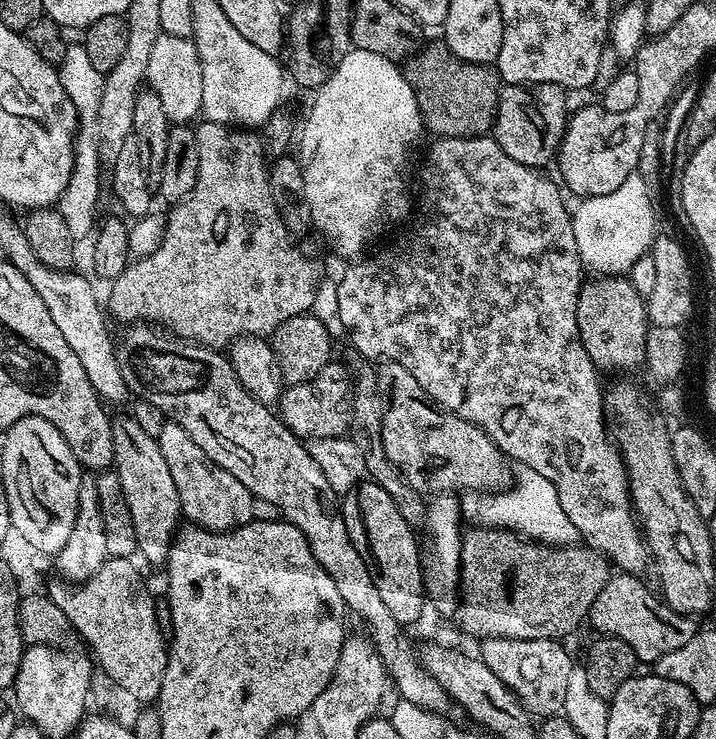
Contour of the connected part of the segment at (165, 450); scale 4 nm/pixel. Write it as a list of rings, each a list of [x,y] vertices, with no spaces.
[[[165,422],[158,437],[162,457],[166,460],[167,469],[177,486],[180,510],[185,521],[207,532],[232,532],[254,518],[254,497],[234,474],[215,464],[210,457],[182,430],[171,422]]]

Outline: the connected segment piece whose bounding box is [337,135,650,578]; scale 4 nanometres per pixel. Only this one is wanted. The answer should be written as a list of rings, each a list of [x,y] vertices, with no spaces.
[[[491,135],[475,136],[469,140],[441,136],[431,142],[433,144],[428,148],[428,157],[424,160],[425,168],[420,172],[420,197],[415,197],[414,200],[414,215],[410,220],[412,229],[409,230],[408,237],[401,244],[396,244],[369,260],[360,258],[349,263],[352,265],[345,270],[344,277],[338,280],[338,314],[347,339],[352,339],[353,346],[364,356],[384,356],[380,358],[410,370],[414,382],[422,386],[433,404],[481,428],[509,461],[517,460],[524,464],[520,466],[527,471],[542,474],[542,478],[546,478],[546,482],[554,486],[558,502],[562,502],[562,510],[566,510],[566,518],[574,522],[577,537],[587,547],[606,557],[609,565],[616,567],[617,564],[621,573],[643,577],[647,568],[649,571],[650,557],[644,533],[640,531],[636,513],[632,511],[632,497],[628,494],[628,469],[604,423],[602,384],[600,388],[596,381],[598,369],[590,362],[590,354],[586,354],[578,334],[576,307],[586,272],[580,263],[578,246],[574,242],[572,217],[569,209],[564,209],[565,193],[558,187],[555,179],[552,181],[550,177],[543,176],[545,173],[541,169],[514,162],[514,158],[510,158],[510,154],[506,154],[506,150],[502,150],[502,146],[498,146]]]

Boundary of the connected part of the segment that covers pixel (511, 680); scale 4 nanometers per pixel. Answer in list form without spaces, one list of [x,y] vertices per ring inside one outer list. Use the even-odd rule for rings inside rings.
[[[486,640],[479,645],[478,656],[520,700],[529,716],[547,718],[563,713],[566,702],[566,682],[570,682],[570,670],[574,666],[574,660],[571,660],[567,650],[559,648],[560,646],[555,640]]]

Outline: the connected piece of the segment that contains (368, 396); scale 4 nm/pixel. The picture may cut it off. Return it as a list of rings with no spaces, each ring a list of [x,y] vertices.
[[[373,365],[366,366],[353,383],[352,416],[348,431],[350,439],[358,446],[358,450],[362,450],[362,458],[368,467],[371,483],[382,486],[382,490],[386,490],[386,494],[394,498],[400,513],[412,516],[408,508],[426,508],[426,504],[421,493],[415,492],[409,484],[405,484],[400,471],[390,462],[390,458],[386,458],[386,450],[382,446],[381,418],[382,400],[378,394],[376,368]]]

